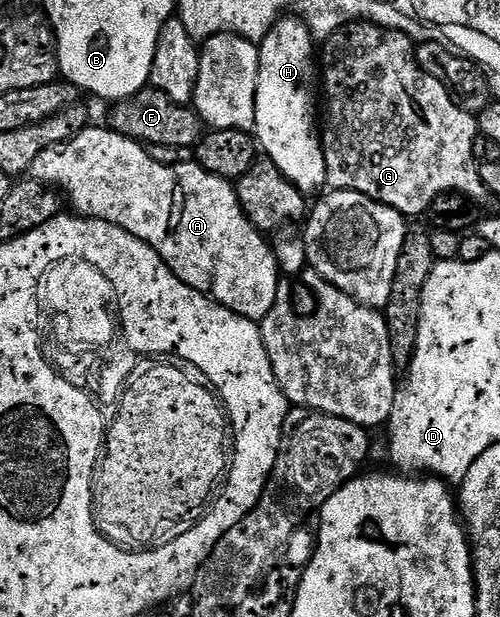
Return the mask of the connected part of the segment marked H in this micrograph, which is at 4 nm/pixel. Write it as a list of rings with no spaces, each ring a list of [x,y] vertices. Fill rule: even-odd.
[[[283,16],[271,26],[258,46],[260,72],[256,88],[256,120],[253,128],[261,153],[274,162],[283,176],[305,196],[311,196],[314,193],[317,195],[325,191],[328,186],[322,139],[316,126],[314,130],[314,78],[316,82],[316,46],[314,50],[314,45],[316,45],[316,39],[301,17]]]

